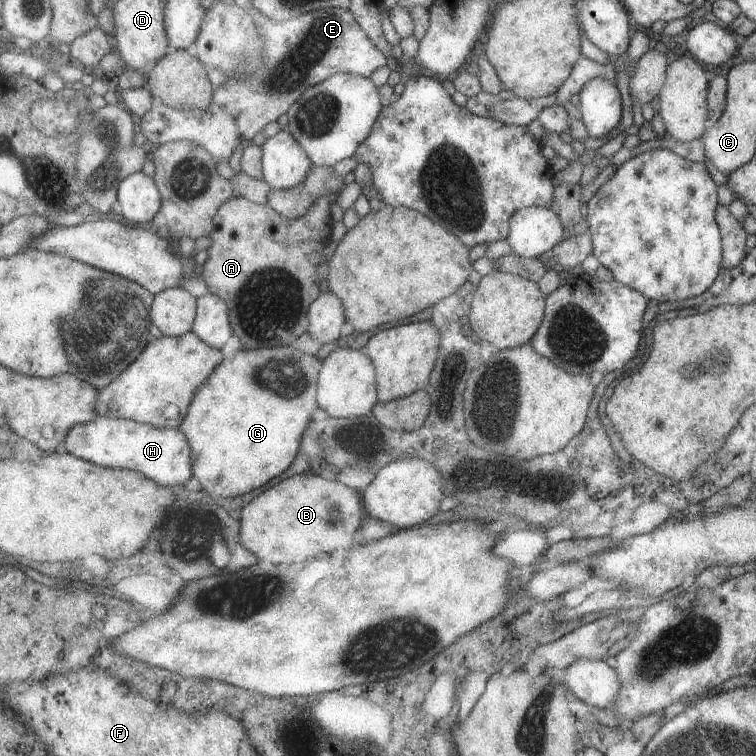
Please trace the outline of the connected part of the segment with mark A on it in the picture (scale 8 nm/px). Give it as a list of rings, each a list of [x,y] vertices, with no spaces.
[[[325,193],[313,201],[309,210],[296,219],[285,218],[271,205],[260,205],[248,198],[235,196],[225,201],[215,218],[212,230],[209,258],[203,265],[202,278],[209,285],[210,292],[228,302],[234,334],[249,350],[269,347],[295,346],[297,338],[308,332],[310,327],[309,309],[320,297],[321,284],[319,266],[323,262],[323,250],[331,240],[331,224],[334,216],[332,206],[337,193]]]

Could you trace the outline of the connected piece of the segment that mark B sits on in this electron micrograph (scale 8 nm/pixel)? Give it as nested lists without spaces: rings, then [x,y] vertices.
[[[300,473],[283,479],[270,489],[260,494],[249,503],[241,512],[241,540],[252,550],[260,560],[269,559],[277,564],[293,564],[315,558],[319,552],[333,552],[347,550],[357,544],[357,530],[361,528],[368,512],[364,505],[363,492],[359,489],[346,486],[338,479],[327,480],[323,476]]]

